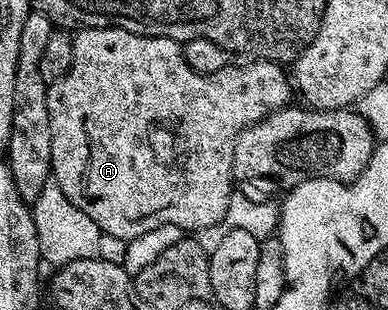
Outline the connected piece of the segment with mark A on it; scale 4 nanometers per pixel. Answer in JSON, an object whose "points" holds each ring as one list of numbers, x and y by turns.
{"points":[[83,27,74,35,74,56,72,65,64,77,60,77,55,83,49,84,46,89,48,97,48,121,52,133,52,153,50,154,50,170,53,182,59,189,92,221,98,226,99,232,112,237,120,237,124,240,140,237,158,226,172,225,186,233,197,233,204,227,216,225,224,217,232,188,235,186,234,177,234,140,238,135,247,130,251,125,266,119,274,111,287,106,291,102,292,79,287,68,281,63,270,63,267,59,250,61,247,67,219,66,210,74,196,73,188,65,183,44,175,39,165,37,148,37,128,33,119,27]]}

